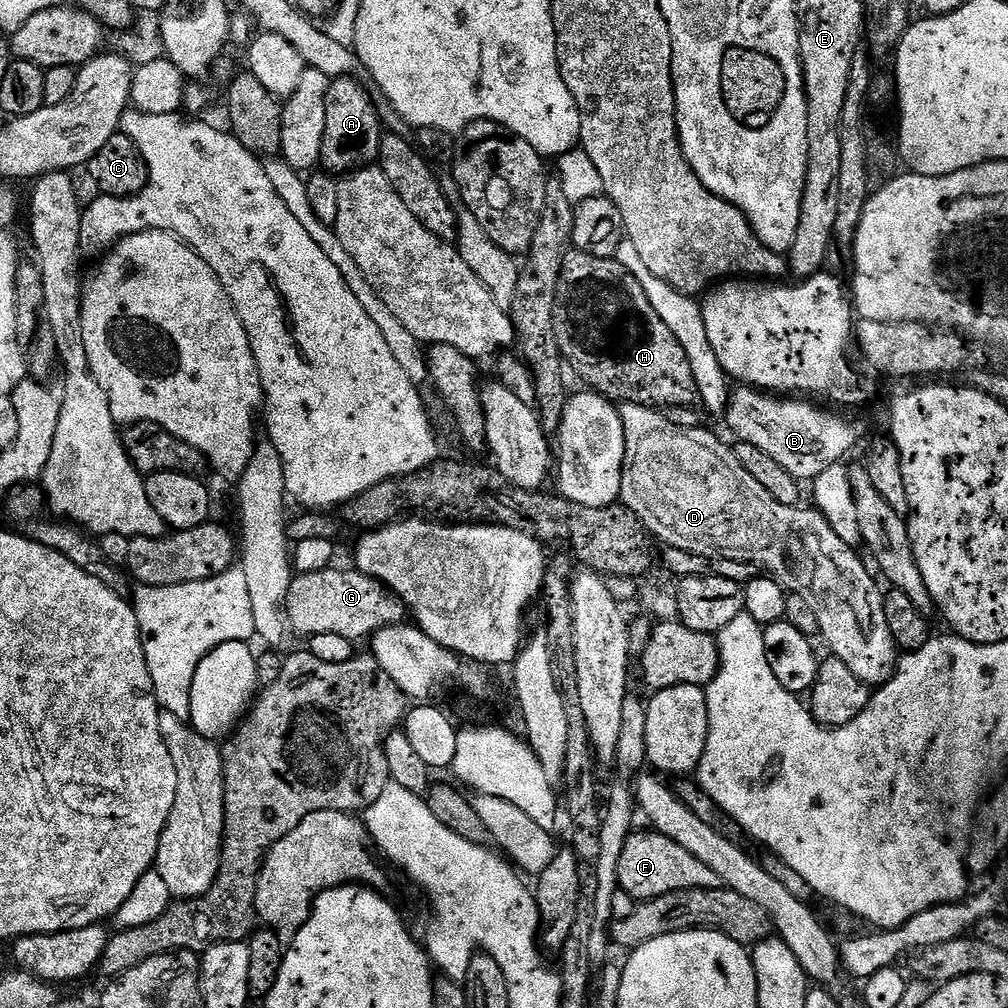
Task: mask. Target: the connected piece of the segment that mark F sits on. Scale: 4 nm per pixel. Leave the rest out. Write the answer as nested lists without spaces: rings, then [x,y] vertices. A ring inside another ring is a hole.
[[[655,830],[648,832],[633,831],[622,846],[621,858],[617,866],[617,882],[619,891],[630,894],[633,900],[649,900],[662,894],[670,894],[674,890],[694,890],[695,888],[714,888],[718,881],[708,866],[702,866],[694,854],[682,850],[676,842],[670,842]]]

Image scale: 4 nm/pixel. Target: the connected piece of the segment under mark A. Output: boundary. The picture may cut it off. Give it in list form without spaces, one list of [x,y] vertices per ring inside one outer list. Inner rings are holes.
[[[337,76],[326,90],[326,130],[322,138],[320,164],[329,174],[347,174],[359,164],[371,165],[380,154],[380,114],[377,105],[372,105],[367,90],[358,81],[350,76]]]

